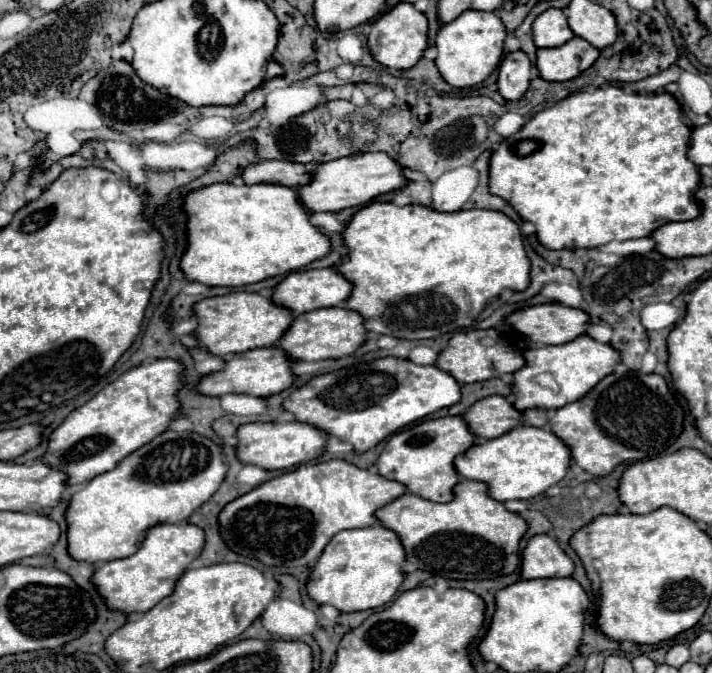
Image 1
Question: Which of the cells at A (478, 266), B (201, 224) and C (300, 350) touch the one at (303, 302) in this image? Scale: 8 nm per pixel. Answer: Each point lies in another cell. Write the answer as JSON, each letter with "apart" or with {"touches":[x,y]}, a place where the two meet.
{"A":{"touches":[347,281]},"B":{"touches":[296,270]},"C":{"touches":[318,309]}}

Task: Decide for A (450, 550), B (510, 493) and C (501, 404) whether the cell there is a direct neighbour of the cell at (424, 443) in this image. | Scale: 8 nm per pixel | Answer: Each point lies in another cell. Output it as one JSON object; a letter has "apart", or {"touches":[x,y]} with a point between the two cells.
{"A":{"touches":[435,501]},"B":{"touches":[458,455]},"C":{"touches":[468,427]}}

